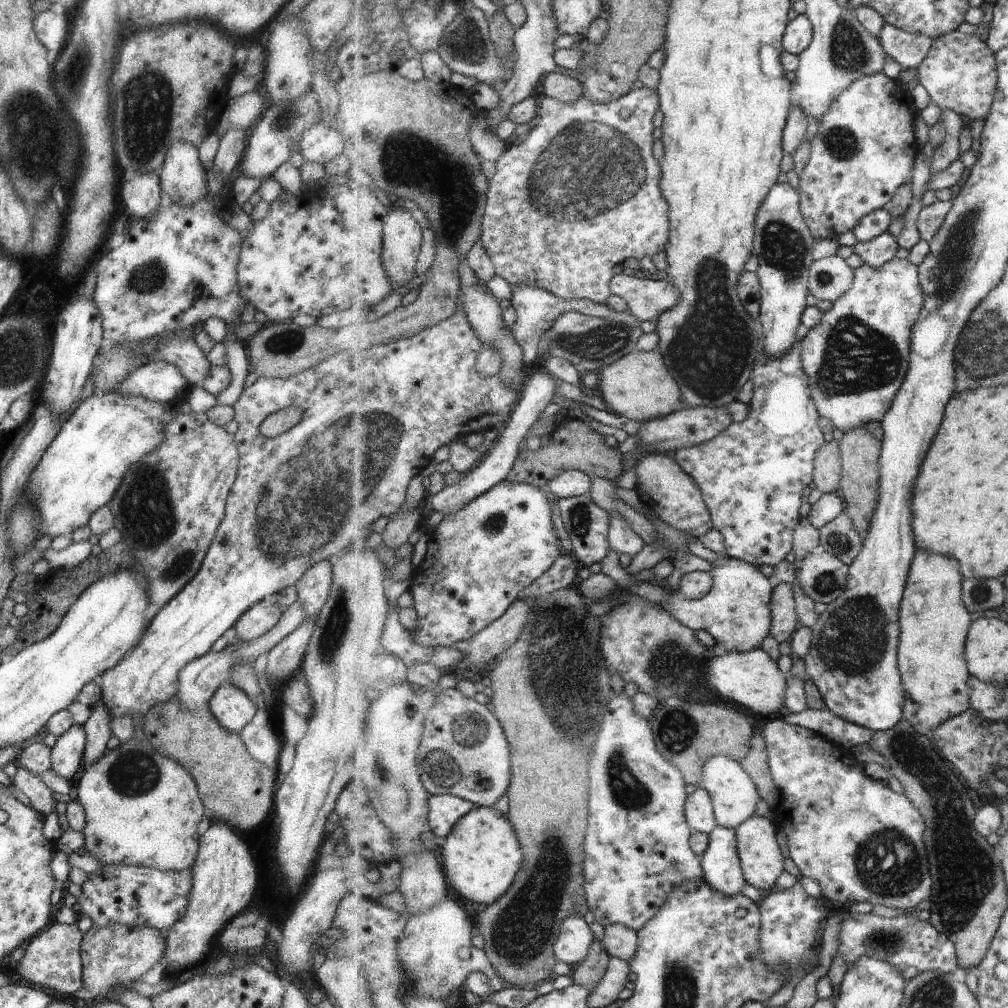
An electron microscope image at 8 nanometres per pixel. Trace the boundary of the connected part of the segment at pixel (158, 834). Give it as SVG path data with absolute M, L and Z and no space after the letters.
M143 736L120 742L115 749L107 749L92 765L81 769L77 779L77 800L84 810L83 854L67 856L70 867L90 874L102 866L147 867L158 871L180 871L189 868L198 849L197 824L206 815L196 784L191 775L176 762L171 762L155 750Z

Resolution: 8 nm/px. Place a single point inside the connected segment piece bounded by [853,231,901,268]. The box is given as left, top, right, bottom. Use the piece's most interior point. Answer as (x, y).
(877, 252)

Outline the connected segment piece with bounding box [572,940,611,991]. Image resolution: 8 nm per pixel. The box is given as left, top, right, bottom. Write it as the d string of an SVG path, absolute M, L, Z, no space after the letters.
M595 940L590 948L590 954L575 967L572 974L574 982L590 991L595 990L606 975L610 960L610 953L604 947L603 941Z

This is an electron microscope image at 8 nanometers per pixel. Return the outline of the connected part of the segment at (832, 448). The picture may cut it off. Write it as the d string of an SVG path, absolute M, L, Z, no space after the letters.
M834 437L817 451L814 460L814 484L821 493L832 493L842 483L842 448Z

